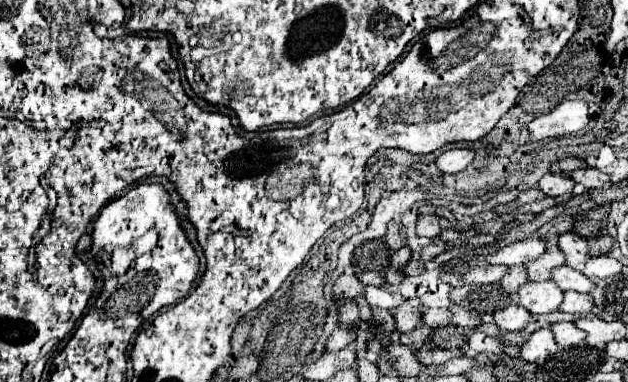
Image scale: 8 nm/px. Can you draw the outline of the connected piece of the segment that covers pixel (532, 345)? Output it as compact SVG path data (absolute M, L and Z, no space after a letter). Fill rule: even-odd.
M539 329L521 347L521 357L529 363L539 363L539 361L551 359L557 353L557 349L559 345L555 343L551 329Z

